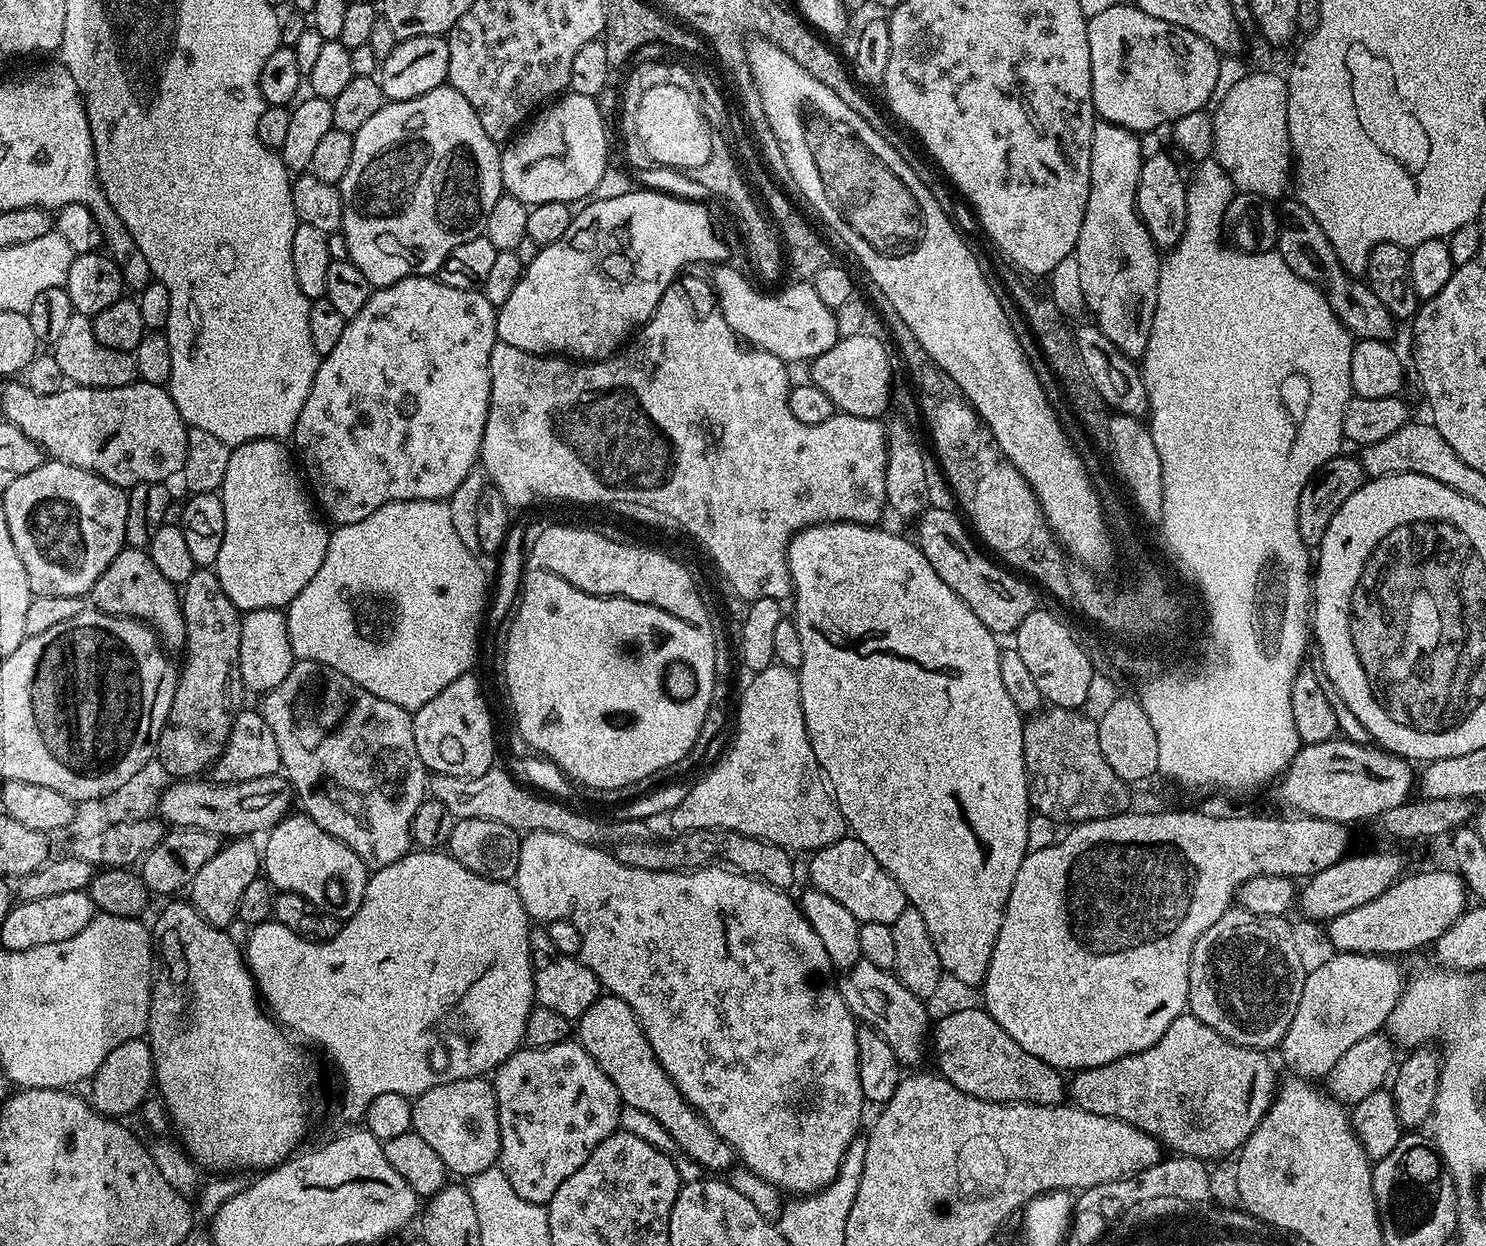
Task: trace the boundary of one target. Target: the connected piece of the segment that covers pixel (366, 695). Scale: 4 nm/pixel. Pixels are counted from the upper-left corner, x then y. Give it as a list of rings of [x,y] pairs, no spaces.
[[[296,660],[290,674],[286,674],[285,680],[282,681],[282,686],[263,693],[262,700],[264,700],[264,708],[262,707],[264,721],[268,723],[270,730],[274,730],[274,738],[278,741],[283,775],[290,785],[299,807],[300,804],[304,807],[301,808],[303,815],[318,822],[318,826],[322,826],[322,830],[326,830],[326,834],[330,834],[341,840],[346,846],[350,846],[350,850],[354,850],[354,854],[358,854],[358,858],[362,858],[362,862],[369,870],[385,868],[390,866],[390,862],[398,862],[398,858],[407,856],[413,847],[412,819],[418,806],[426,799],[426,769],[418,754],[418,746],[414,746],[413,713],[402,706],[394,706],[394,702],[386,702],[386,698],[378,698],[374,694],[362,690],[362,686],[350,682],[350,678],[346,678],[338,670],[328,668],[313,660]]]

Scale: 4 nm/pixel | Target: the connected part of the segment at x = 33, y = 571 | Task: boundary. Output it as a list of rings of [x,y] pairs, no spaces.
[[[45,459],[30,474],[22,474],[10,482],[2,494],[2,507],[6,510],[6,526],[10,526],[10,538],[14,538],[14,550],[26,566],[26,578],[30,582],[33,596],[42,594],[70,594],[87,597],[94,582],[114,562],[114,558],[125,547],[126,514],[128,498],[123,488],[117,488],[103,480],[97,472],[87,472],[61,460]]]

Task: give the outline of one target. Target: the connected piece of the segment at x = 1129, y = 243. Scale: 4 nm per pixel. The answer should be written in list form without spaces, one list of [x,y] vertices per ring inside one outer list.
[[[1097,119],[1090,142],[1090,198],[1086,202],[1086,214],[1082,218],[1082,230],[1078,230],[1078,242],[1074,253],[1078,262],[1078,282],[1084,295],[1091,319],[1123,356],[1143,357],[1150,342],[1150,330],[1154,326],[1154,310],[1158,302],[1158,278],[1161,253],[1150,238],[1146,226],[1136,209],[1138,174],[1144,165],[1145,153],[1140,152],[1141,137],[1129,128]]]

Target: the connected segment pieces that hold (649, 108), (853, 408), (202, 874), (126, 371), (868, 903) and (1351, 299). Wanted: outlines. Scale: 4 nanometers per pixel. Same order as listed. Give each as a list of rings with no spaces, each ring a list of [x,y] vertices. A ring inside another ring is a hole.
[[[657,86],[643,94],[635,136],[653,165],[677,170],[702,166],[710,158],[711,134],[701,105],[686,91],[677,86]]]
[[[864,335],[837,339],[830,350],[811,361],[810,380],[843,415],[875,420],[883,417],[883,412],[888,408],[888,399],[892,396],[892,364],[888,361],[883,342],[876,336]]]
[[[232,838],[227,841],[218,850],[218,854],[214,854],[214,858],[210,858],[210,862],[206,862],[206,866],[202,866],[202,870],[198,870],[198,874],[194,874],[190,885],[190,903],[208,919],[215,928],[227,929],[228,923],[233,919],[237,919],[240,911],[240,903],[242,902],[242,893],[245,892],[246,886],[250,886],[250,882],[254,882],[262,872],[262,852],[259,847],[252,845],[253,841],[248,838]]]
[[[73,312],[70,322],[58,337],[58,342],[51,345],[50,355],[58,362],[58,370],[62,370],[65,381],[69,385],[82,388],[117,388],[137,383],[136,357],[133,353],[114,350],[110,346],[102,346],[94,334],[92,317],[81,312]]]
[[[845,838],[834,842],[825,848],[811,853],[808,864],[808,876],[811,887],[822,890],[822,894],[830,894],[830,898],[836,899],[841,906],[846,906],[850,914],[861,922],[882,922],[893,924],[902,914],[904,908],[909,907],[909,902],[904,896],[902,886],[890,878],[890,874],[862,846],[862,842],[855,838]]]
[[[1285,199],[1283,201],[1285,204],[1281,203],[1278,208],[1280,237],[1275,247],[1275,251],[1279,252],[1286,266],[1290,266],[1290,270],[1294,270],[1294,274],[1298,274],[1306,282],[1316,285],[1328,297],[1334,314],[1353,337],[1362,340],[1391,341],[1394,318],[1390,310],[1386,310],[1386,306],[1373,294],[1363,279],[1353,278],[1345,272],[1336,256],[1334,246],[1330,246],[1314,214],[1310,214],[1310,210],[1306,210],[1306,206],[1301,204],[1299,199],[1287,200]]]

